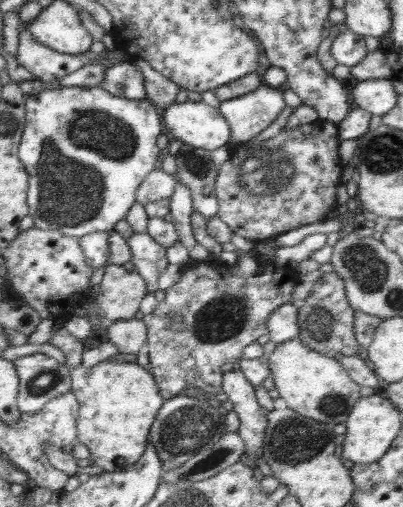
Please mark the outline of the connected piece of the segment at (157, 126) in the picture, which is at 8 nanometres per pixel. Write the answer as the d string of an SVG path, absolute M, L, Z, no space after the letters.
M90 86L90 87L59 87L58 89L52 89L52 90L42 90L38 94L34 95L28 95L25 99L25 128L20 140L18 155L20 158L20 161L22 162L22 165L25 167L26 172L29 176L28 181L28 193L27 193L27 204L29 207L28 213L29 216L34 220L34 225L36 227L39 227L43 230L58 230L61 231L64 235L70 236L71 238L80 239L81 237L84 237L85 235L88 235L90 233L98 232L98 231L110 231L114 229L114 225L118 223L121 219L126 218L126 214L128 213L128 210L134 203L136 202L136 191L138 191L138 187L140 187L140 183L146 179L146 177L150 174L150 171L153 171L154 165L156 165L156 161L158 161L158 155L160 155L160 152L162 150L156 146L156 139L158 139L158 135L162 135L164 133L164 126L163 126L163 115L161 111L158 111L158 108L154 106L151 102L148 102L147 100L134 100L134 99L128 99L124 97L117 97L116 95L112 95L111 93L106 92L106 90L100 88L99 86Z

